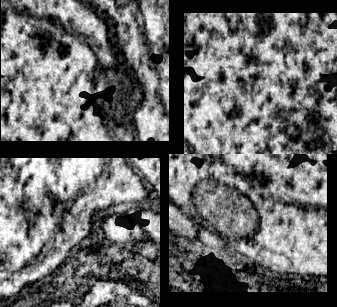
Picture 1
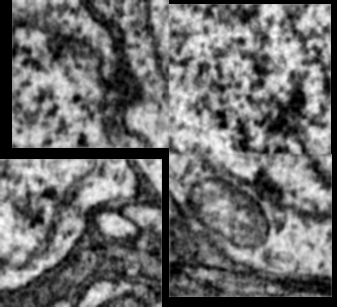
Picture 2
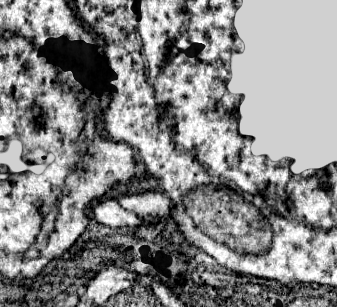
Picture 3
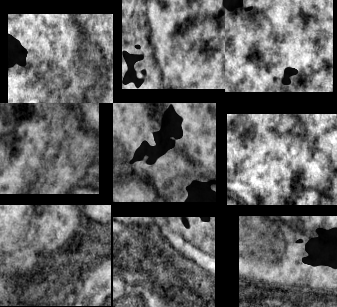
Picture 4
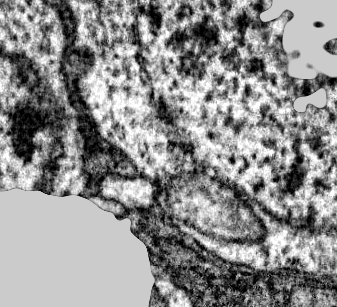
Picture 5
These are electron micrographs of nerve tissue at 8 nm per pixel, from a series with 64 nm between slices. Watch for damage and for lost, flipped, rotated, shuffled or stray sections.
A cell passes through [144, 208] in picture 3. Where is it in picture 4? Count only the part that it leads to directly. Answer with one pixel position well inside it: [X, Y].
[136, 195]

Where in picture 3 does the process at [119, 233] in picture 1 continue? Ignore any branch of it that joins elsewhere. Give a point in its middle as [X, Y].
[110, 213]

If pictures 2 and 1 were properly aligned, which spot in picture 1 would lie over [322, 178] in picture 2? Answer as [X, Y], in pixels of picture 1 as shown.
[316, 174]

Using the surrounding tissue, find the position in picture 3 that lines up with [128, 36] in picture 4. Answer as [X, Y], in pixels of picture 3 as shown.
[119, 50]

